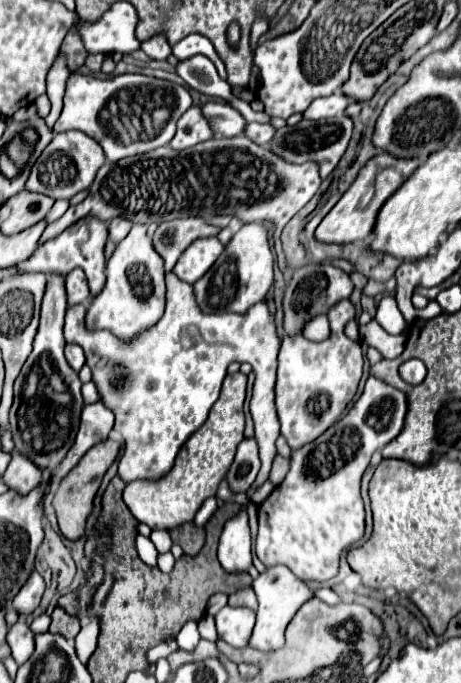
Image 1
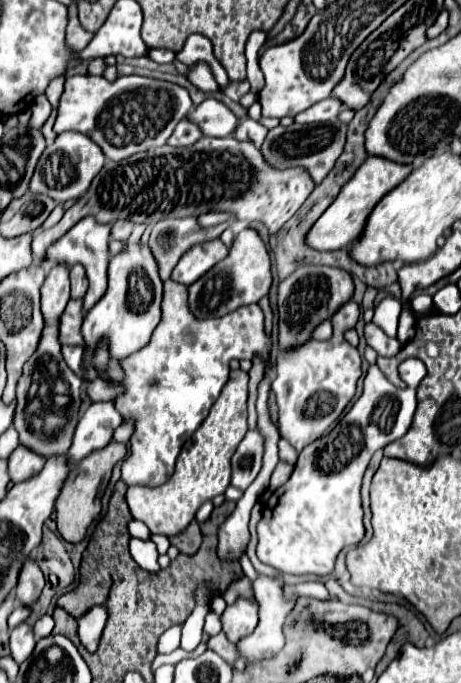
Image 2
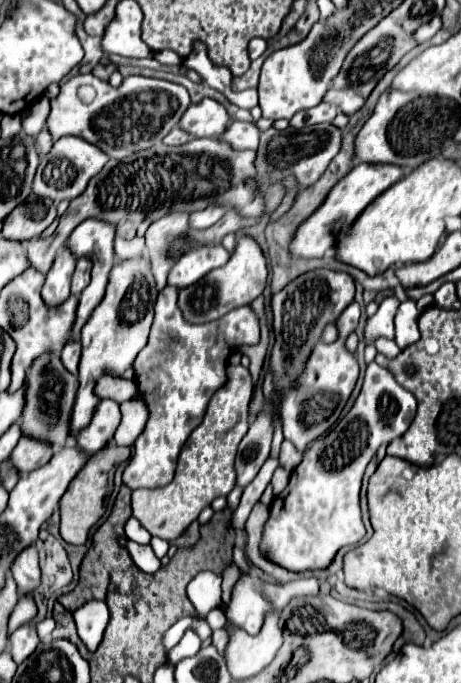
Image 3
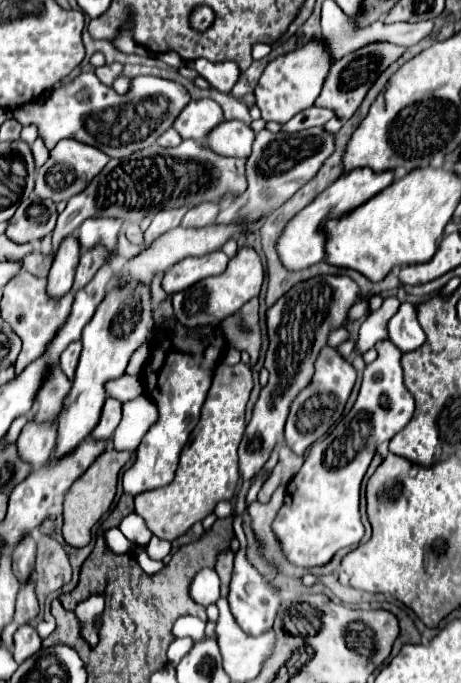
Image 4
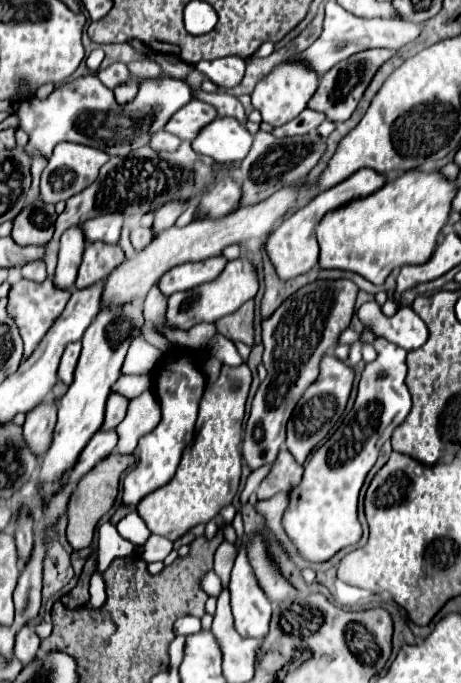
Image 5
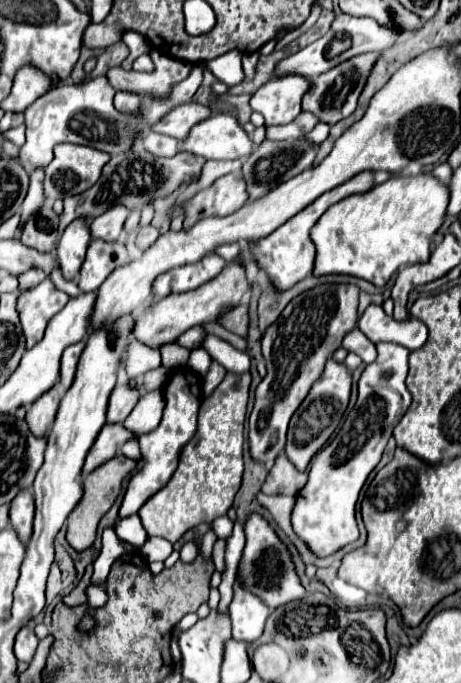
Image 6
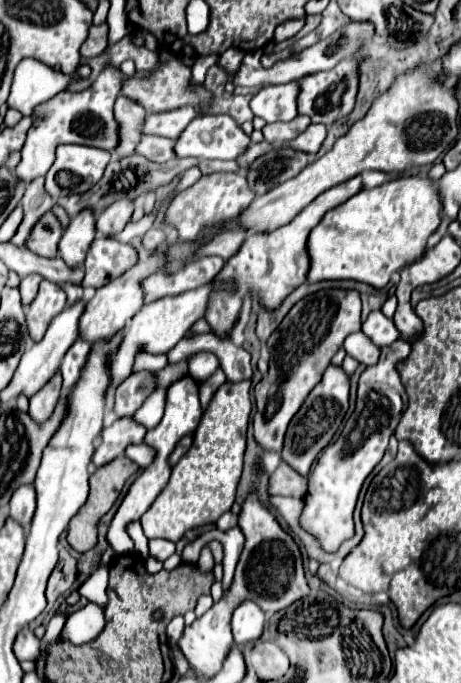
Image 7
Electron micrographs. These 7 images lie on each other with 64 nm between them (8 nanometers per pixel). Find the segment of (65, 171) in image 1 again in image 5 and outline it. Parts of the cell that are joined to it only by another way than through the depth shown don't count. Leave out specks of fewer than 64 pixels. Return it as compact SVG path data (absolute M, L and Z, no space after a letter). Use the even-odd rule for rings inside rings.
M60 142L54 148L52 158L48 160L48 166L42 172L42 180L40 180L40 198L46 204L56 204L58 200L68 200L70 196L80 194L84 188L88 188L96 178L100 168L108 162L108 154L104 154L102 150L96 148L88 148L82 144L70 144L70 142Z

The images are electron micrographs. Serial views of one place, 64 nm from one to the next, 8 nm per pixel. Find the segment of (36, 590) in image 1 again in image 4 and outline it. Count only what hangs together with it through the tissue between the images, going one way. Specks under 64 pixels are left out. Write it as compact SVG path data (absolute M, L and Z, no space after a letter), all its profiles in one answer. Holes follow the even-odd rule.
M30 534L22 536L22 540L12 552L12 558L14 558L14 574L18 576L20 582L26 580L34 572L34 560L36 560L36 542Z

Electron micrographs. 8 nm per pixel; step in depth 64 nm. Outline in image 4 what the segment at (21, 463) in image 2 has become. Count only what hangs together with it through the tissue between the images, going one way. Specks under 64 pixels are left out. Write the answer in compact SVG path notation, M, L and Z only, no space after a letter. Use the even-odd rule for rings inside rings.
M28 420L24 430L18 436L18 452L30 462L34 468L46 464L50 458L50 450L54 450L56 442L56 424L54 422L34 422Z

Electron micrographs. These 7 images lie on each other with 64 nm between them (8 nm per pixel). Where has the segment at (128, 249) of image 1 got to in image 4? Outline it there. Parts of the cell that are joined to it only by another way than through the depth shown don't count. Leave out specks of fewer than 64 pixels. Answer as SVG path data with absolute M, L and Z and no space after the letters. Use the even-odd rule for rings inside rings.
M124 286L112 288L102 304L98 306L94 318L82 330L82 354L76 368L70 394L64 398L62 412L58 416L58 442L50 460L62 460L84 442L96 428L106 396L106 382L120 378L126 370L130 354L146 340L146 332L152 328L150 310L150 290L148 286Z

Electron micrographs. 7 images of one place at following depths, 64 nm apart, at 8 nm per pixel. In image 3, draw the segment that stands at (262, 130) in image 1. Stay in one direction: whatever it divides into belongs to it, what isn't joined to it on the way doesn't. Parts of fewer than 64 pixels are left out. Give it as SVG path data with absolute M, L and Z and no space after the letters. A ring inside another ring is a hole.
M234 120L232 124L226 126L222 136L218 136L218 140L230 144L232 150L256 150L258 136L260 136L260 130L254 126L254 122Z

